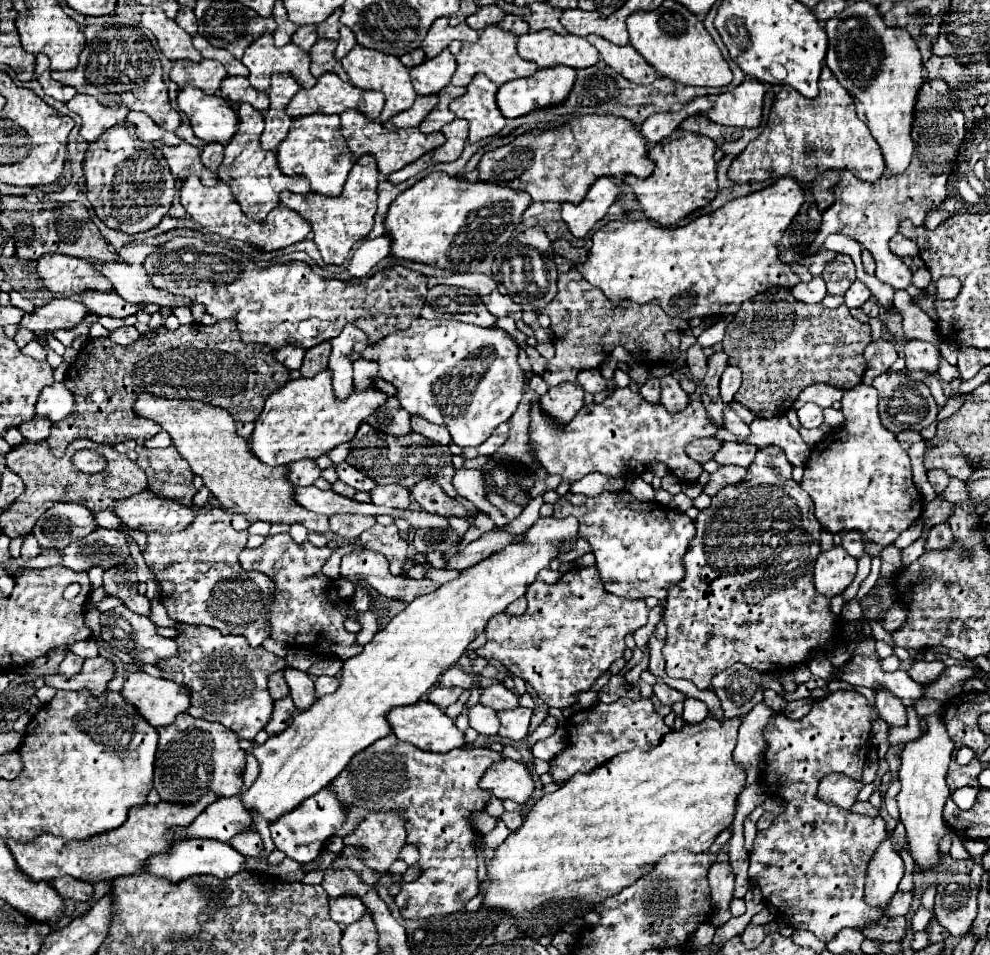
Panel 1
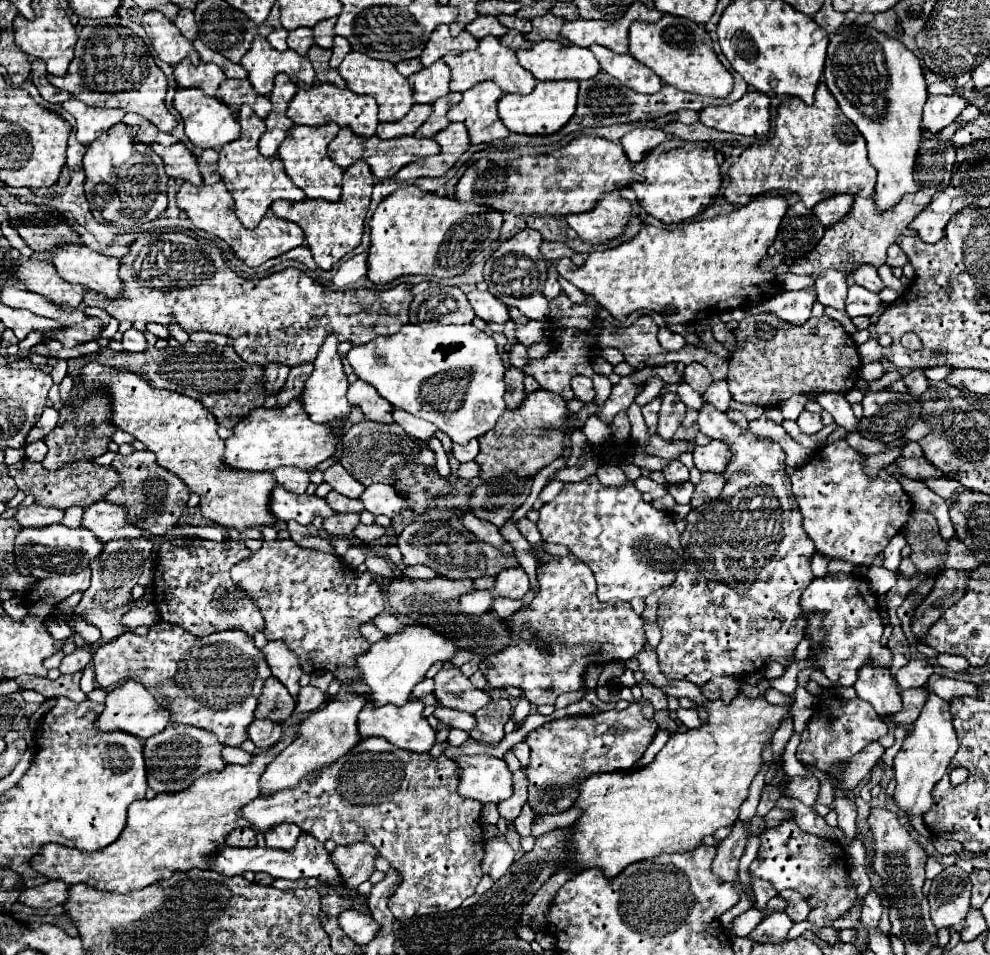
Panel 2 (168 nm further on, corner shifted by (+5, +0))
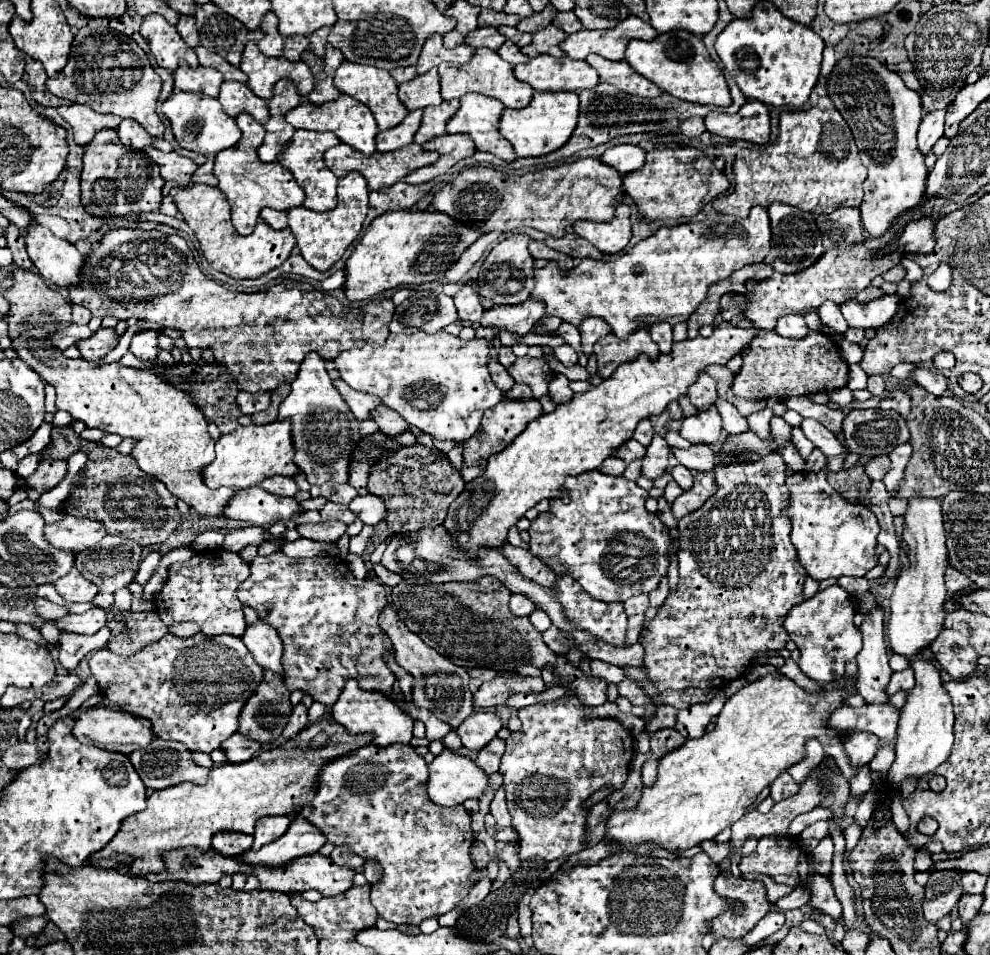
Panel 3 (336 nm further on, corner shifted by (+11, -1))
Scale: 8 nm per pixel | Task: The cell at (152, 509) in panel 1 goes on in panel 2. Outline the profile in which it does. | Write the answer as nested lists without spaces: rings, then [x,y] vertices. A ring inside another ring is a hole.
[[[109,502],[91,504],[81,520],[83,528],[89,528],[101,542],[119,540],[119,538],[139,538],[143,534],[141,528],[129,524],[125,520],[125,510],[121,506]]]

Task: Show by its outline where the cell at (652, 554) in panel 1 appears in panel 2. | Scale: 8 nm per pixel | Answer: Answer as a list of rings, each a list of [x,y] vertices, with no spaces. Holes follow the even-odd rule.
[[[587,476],[581,482],[565,484],[559,496],[539,510],[537,528],[543,542],[567,546],[591,568],[601,602],[647,598],[651,592],[671,586],[683,562],[673,516],[641,500],[631,480],[623,486],[603,486],[597,476]]]

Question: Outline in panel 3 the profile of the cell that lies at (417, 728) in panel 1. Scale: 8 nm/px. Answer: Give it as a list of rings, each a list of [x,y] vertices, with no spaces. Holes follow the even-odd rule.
[[[349,681],[339,695],[337,703],[333,705],[333,717],[339,725],[343,725],[349,733],[371,733],[373,743],[379,747],[387,747],[393,743],[405,743],[409,745],[413,739],[413,719],[387,695],[383,693],[371,693],[357,687],[355,681]]]

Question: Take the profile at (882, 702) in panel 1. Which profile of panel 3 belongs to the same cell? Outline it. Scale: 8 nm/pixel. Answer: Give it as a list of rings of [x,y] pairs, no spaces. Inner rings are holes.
[[[875,607],[865,615],[861,623],[863,633],[863,649],[857,653],[857,693],[865,699],[865,703],[887,703],[889,695],[885,691],[891,667],[889,655],[883,641],[883,609]]]

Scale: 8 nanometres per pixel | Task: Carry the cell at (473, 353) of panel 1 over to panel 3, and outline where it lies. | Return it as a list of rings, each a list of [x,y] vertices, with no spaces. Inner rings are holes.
[[[447,331],[437,333],[391,333],[381,347],[365,345],[361,349],[349,349],[339,353],[335,359],[335,369],[339,371],[341,379],[353,387],[355,391],[377,395],[387,407],[395,409],[407,423],[413,427],[429,433],[437,441],[455,441],[465,443],[469,441],[475,431],[479,429],[483,411],[497,405],[503,399],[503,391],[493,383],[489,375],[487,361],[491,359],[491,351],[485,339],[469,339],[463,341],[457,335]]]

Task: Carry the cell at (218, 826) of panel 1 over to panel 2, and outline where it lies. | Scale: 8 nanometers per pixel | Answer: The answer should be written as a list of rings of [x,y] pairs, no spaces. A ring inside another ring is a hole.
[[[361,738],[361,744],[357,744],[349,756],[341,756],[333,768],[325,768],[325,772],[301,780],[297,788],[285,788],[271,798],[253,800],[243,808],[243,816],[261,832],[289,822],[297,824],[303,832],[313,834],[319,842],[333,840],[343,846],[369,842],[377,850],[377,856],[385,858],[403,878],[387,906],[397,920],[407,920],[459,908],[465,898],[475,894],[475,886],[483,876],[483,828],[479,822],[483,804],[461,798],[457,794],[457,778],[457,764],[453,764],[451,758],[405,752],[381,738]]]

